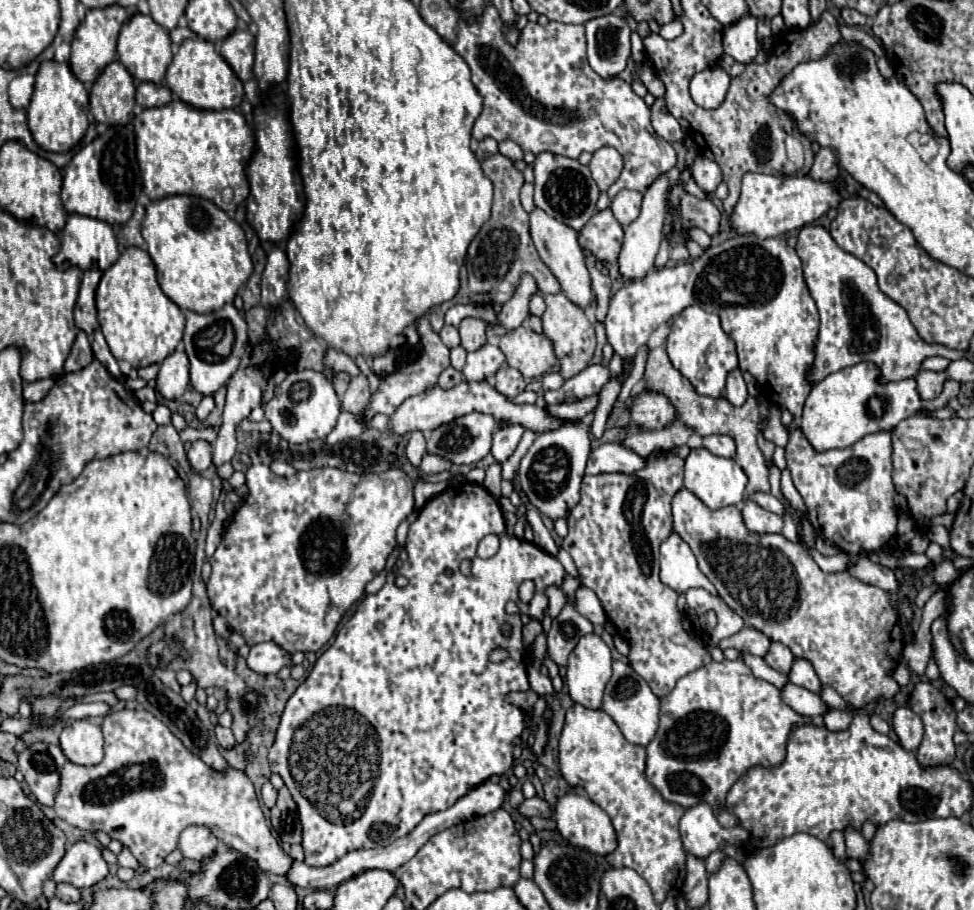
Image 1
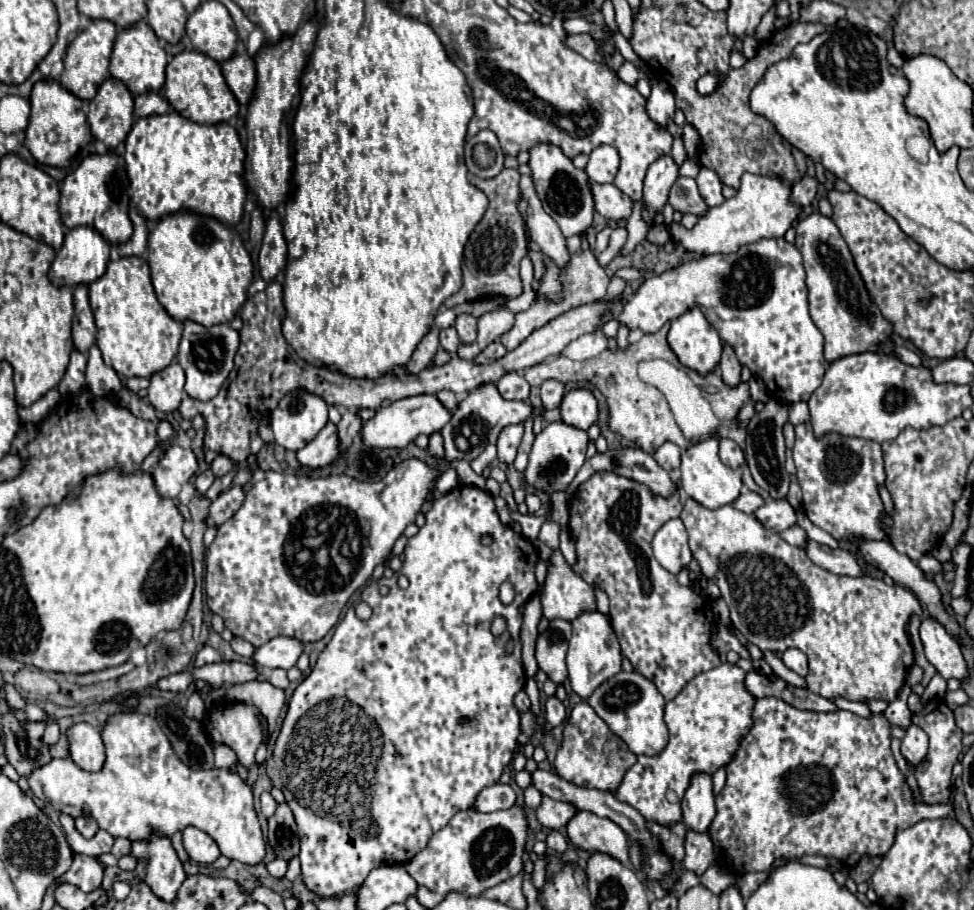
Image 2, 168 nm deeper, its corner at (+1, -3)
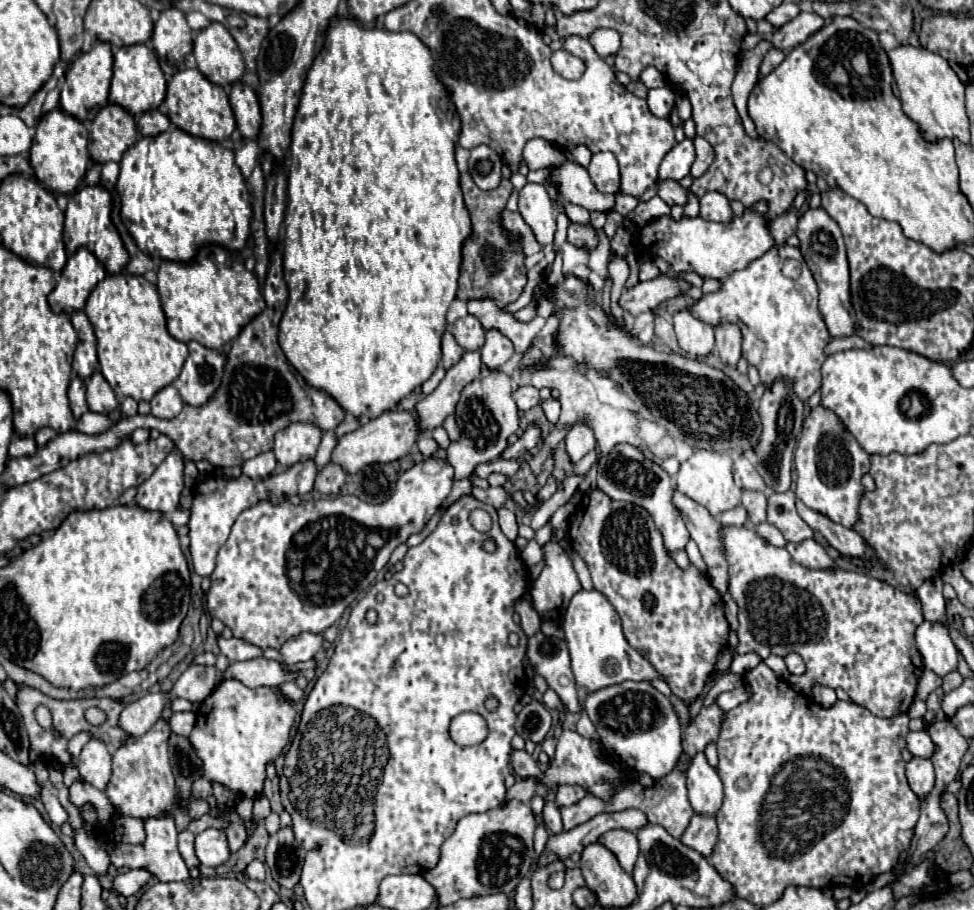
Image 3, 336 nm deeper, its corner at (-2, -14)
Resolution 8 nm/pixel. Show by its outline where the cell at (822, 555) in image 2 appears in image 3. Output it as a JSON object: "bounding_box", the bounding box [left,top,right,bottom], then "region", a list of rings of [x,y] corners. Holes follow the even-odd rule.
{"bounding_box":[785,540,835,570],"region":[[[805,540],[805,542],[799,542],[799,544],[787,542],[785,548],[793,556],[793,560],[803,564],[805,568],[821,570],[821,568],[833,568],[835,566],[835,562],[827,556],[825,548],[821,544],[817,544],[815,540]]]}

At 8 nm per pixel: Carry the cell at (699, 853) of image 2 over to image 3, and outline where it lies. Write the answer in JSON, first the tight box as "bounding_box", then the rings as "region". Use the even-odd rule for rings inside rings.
{"bounding_box":[681,814,717,856],"region":[[[693,814],[687,830],[681,836],[681,842],[695,848],[703,856],[709,856],[713,844],[717,842],[717,820],[711,814]]]}

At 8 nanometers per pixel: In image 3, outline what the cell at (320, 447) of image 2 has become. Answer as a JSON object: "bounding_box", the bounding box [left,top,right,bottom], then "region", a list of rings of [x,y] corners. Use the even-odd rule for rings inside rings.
{"bounding_box":[189,460,317,578],"region":[[[313,460],[295,464],[291,468],[287,468],[285,472],[279,474],[271,474],[265,480],[253,480],[247,476],[239,476],[239,478],[205,478],[201,482],[197,482],[195,492],[193,492],[193,504],[191,504],[191,514],[189,514],[189,552],[191,552],[191,560],[193,560],[193,568],[195,572],[203,578],[203,576],[211,576],[213,568],[215,568],[215,558],[219,548],[225,544],[231,526],[235,524],[237,516],[255,506],[261,500],[267,500],[271,504],[281,504],[283,500],[287,500],[293,494],[305,496],[307,492],[311,492],[313,488],[313,480],[317,476],[317,468],[313,464]]]}

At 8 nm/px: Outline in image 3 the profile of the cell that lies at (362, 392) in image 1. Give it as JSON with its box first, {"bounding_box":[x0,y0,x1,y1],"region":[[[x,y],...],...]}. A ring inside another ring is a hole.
{"bounding_box":[315,464,345,496],"region":[[[327,464],[315,478],[315,490],[325,496],[337,496],[343,482],[345,482],[345,470],[337,468],[337,464]]]}

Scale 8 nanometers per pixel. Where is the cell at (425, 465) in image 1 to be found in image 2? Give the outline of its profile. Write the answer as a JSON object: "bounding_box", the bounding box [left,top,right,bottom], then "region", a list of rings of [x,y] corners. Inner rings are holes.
{"bounding_box":[428,433,446,459],"region":[[[432,433],[430,435],[430,443],[428,443],[428,453],[432,455],[432,457],[436,457],[436,459],[446,459],[446,455],[444,455],[444,445],[442,445],[442,435],[438,433]]]}

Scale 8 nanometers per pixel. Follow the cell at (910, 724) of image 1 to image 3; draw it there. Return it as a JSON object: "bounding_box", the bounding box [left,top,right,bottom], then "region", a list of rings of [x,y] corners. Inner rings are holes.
{"bounding_box":[907,758,935,800],"region":[[[913,758],[907,764],[907,782],[919,800],[925,800],[935,786],[935,772],[931,760]]]}

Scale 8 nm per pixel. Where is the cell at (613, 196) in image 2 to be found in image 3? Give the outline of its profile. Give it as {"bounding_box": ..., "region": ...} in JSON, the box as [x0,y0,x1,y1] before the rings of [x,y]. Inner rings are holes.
{"bounding_box":[527,160,615,212],"region":[[[565,160],[561,166],[553,166],[553,168],[529,170],[527,180],[545,186],[557,184],[557,192],[563,202],[579,204],[587,210],[609,212],[613,208],[615,196],[605,196],[603,192],[597,192],[587,170],[573,160]]]}

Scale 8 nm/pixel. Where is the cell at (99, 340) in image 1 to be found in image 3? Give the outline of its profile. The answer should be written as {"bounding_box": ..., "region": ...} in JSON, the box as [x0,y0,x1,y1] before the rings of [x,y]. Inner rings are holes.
{"bounding_box":[87,372,119,414],"region":[[[95,372],[87,380],[87,404],[89,404],[89,410],[97,414],[109,414],[119,406],[115,392],[101,376],[101,372]]]}

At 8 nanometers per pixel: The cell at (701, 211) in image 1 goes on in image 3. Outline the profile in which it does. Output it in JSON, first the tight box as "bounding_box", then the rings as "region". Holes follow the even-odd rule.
{"bounding_box":[655,180,687,206],"region":[[[655,180],[655,186],[657,186],[657,194],[669,204],[669,206],[673,206],[673,204],[685,204],[685,200],[687,200],[687,190],[685,188],[681,188],[675,180]]]}

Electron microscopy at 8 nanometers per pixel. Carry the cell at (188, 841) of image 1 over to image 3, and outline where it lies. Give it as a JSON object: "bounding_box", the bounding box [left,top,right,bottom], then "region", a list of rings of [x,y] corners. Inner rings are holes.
{"bounding_box":[195,828,231,866],"region":[[[207,828],[195,838],[195,852],[201,864],[205,866],[221,866],[229,860],[231,850],[227,844],[225,832],[217,828]]]}

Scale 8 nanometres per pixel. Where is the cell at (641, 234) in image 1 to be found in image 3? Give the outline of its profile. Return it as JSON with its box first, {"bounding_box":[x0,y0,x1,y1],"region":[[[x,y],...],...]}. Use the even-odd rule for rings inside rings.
{"bounding_box":[659,138,695,180],"region":[[[685,138],[683,142],[677,142],[663,158],[661,168],[659,168],[659,178],[661,180],[685,178],[691,170],[693,160],[695,160],[695,144],[691,138]]]}

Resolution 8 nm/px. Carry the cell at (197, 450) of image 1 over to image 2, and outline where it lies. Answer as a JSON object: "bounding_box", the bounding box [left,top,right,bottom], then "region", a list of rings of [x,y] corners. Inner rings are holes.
{"bounding_box":[152,445,198,499],"region":[[[170,445],[164,459],[152,471],[156,489],[162,497],[174,499],[180,491],[180,485],[186,483],[198,471],[198,459],[192,449],[182,449],[180,445]]]}

